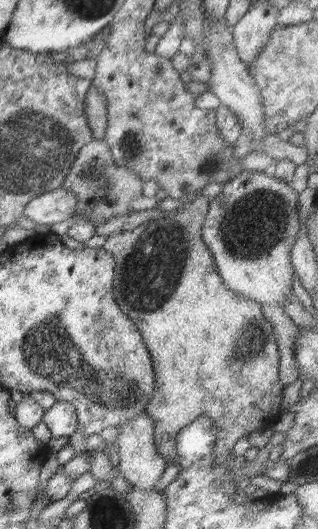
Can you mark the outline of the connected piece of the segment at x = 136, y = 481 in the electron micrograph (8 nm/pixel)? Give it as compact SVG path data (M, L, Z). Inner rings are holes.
M145 412L133 417L129 422L119 425L118 428L121 432L114 445L120 456L120 473L129 480L133 487L158 490L161 475L165 472L169 461L156 448L156 427L153 419Z

